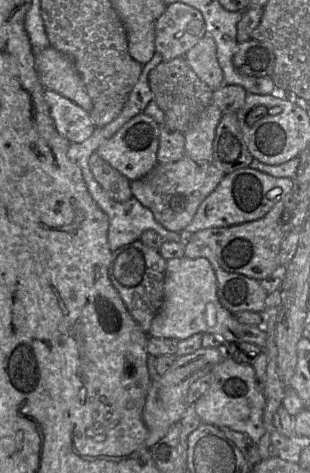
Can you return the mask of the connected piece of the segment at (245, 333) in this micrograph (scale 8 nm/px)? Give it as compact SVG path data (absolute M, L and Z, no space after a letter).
M183 256L167 260L163 304L151 323L148 335L184 340L197 333L216 335L224 343L248 342L262 349L265 348L266 343L266 332L263 326L239 322L233 313L220 304L217 296L216 275L206 258Z

